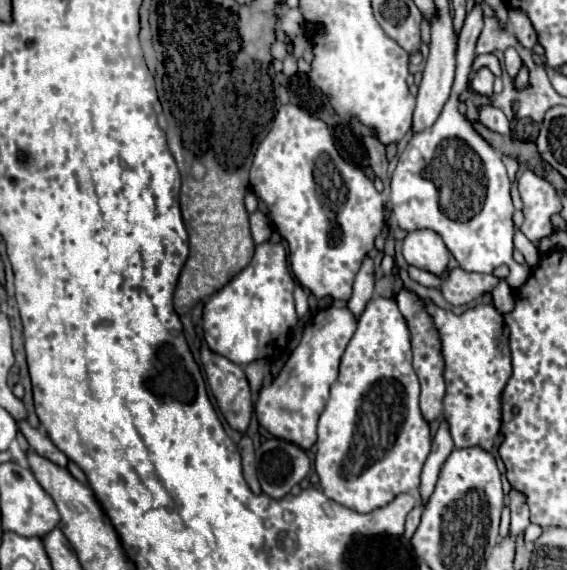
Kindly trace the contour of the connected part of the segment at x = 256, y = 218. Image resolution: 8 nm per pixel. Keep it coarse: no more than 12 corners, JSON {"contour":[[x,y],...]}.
{"contour":[[262,211],[250,215],[254,243],[270,237],[272,223]]}

